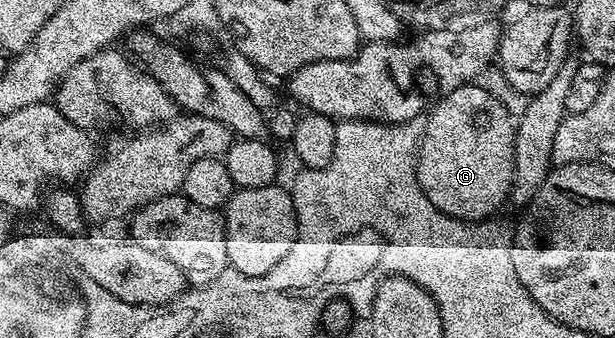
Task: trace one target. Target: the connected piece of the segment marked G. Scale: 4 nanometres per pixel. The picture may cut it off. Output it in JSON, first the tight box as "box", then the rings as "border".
{"box":[415,85,515,221],"border":[[[466,85],[455,89],[451,93],[441,96],[432,104],[431,110],[424,116],[423,130],[421,132],[421,142],[417,148],[415,162],[417,165],[417,180],[423,189],[423,193],[427,197],[427,201],[431,201],[431,205],[435,205],[435,209],[439,209],[444,215],[450,215],[451,218],[458,221],[464,219],[485,219],[488,215],[493,215],[501,207],[504,199],[510,198],[513,190],[513,170],[515,169],[515,126],[514,116],[509,116],[509,111],[488,91],[485,87],[477,87],[478,85]]]}

